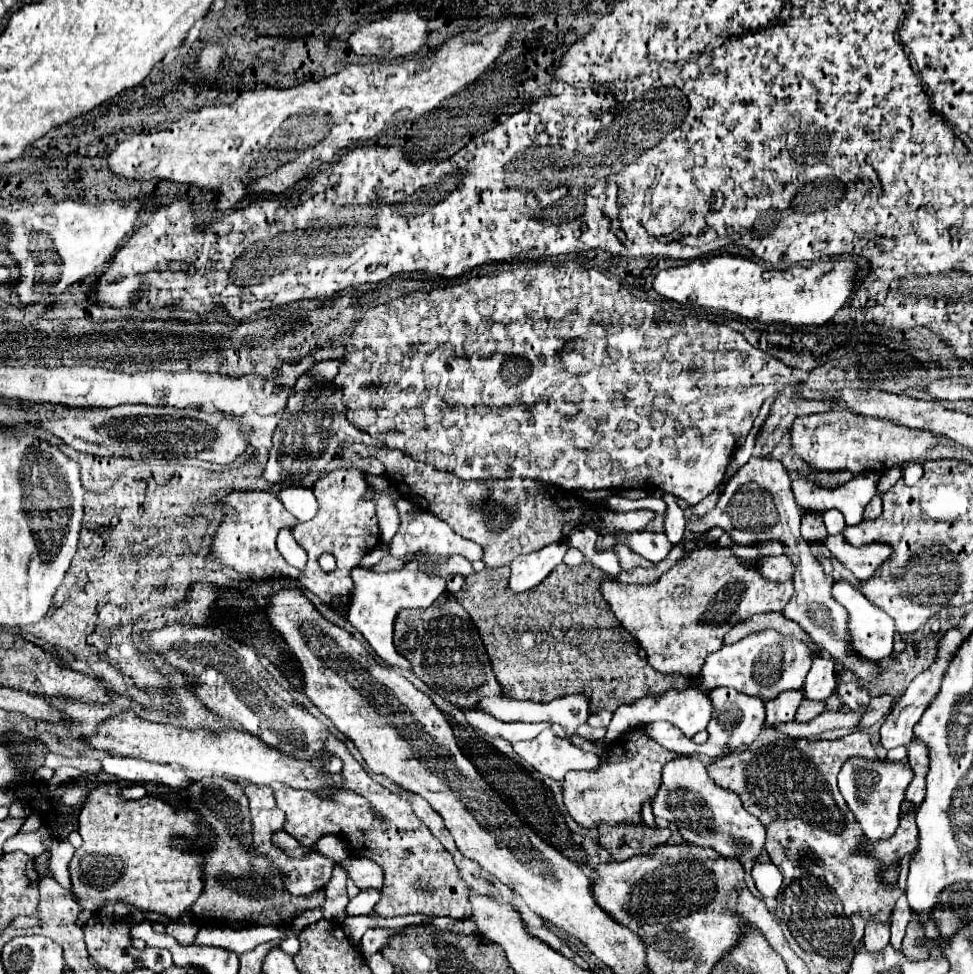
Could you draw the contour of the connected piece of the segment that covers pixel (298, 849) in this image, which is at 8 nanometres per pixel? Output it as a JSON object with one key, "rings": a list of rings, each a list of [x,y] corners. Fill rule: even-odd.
{"rings":[[[277,832],[275,836],[273,836],[273,840],[275,840],[275,844],[281,848],[281,850],[285,850],[285,852],[289,852],[291,856],[301,856],[301,854],[305,854],[309,848],[305,848],[305,846],[301,846],[293,836],[289,836],[287,832]]]}

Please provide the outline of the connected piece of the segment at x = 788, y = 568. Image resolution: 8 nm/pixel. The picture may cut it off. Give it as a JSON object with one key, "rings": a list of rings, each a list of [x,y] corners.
{"rings":[[[781,554],[781,556],[767,556],[759,560],[757,570],[761,572],[763,578],[767,580],[775,580],[775,582],[785,582],[789,578],[793,578],[793,562],[789,560],[789,556]]]}

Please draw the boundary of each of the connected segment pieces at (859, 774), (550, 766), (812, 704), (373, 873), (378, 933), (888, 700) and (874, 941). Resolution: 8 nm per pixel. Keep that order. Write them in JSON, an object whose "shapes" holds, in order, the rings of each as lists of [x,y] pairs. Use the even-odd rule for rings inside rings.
{"shapes":[[[[851,758],[843,764],[839,772],[839,790],[871,842],[879,838],[889,838],[897,830],[901,802],[911,778],[913,774],[903,762],[867,762],[861,758]]],[[[543,730],[529,742],[515,742],[513,750],[537,772],[557,782],[563,780],[569,770],[589,770],[597,766],[597,754],[573,746],[567,738],[557,736],[553,730]]],[[[803,698],[801,706],[797,708],[797,714],[795,714],[795,720],[797,722],[811,722],[815,716],[819,716],[821,712],[825,712],[825,702],[815,702],[815,700],[809,700],[809,698]]],[[[354,857],[353,864],[343,866],[349,878],[359,886],[359,888],[381,888],[383,886],[383,868],[365,857]]],[[[371,928],[371,930],[367,930],[363,934],[363,938],[361,938],[361,952],[363,952],[363,956],[369,958],[371,954],[379,952],[387,944],[387,940],[389,940],[391,934],[393,934],[393,930],[383,930],[383,928]]],[[[881,694],[881,696],[871,698],[871,702],[869,702],[869,712],[865,712],[861,726],[873,726],[875,722],[883,720],[885,714],[887,714],[887,710],[891,710],[893,706],[895,706],[895,696]]],[[[871,920],[865,926],[863,942],[865,942],[865,950],[869,950],[869,952],[877,952],[877,950],[885,948],[885,944],[889,942],[889,922]]]]}

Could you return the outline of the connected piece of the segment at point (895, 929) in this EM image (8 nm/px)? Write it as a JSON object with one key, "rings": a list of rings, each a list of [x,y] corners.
{"rings":[[[903,895],[895,902],[891,912],[891,942],[893,946],[897,946],[897,950],[901,948],[901,940],[905,936],[909,920],[911,920],[911,910],[909,910],[906,896]]]}

